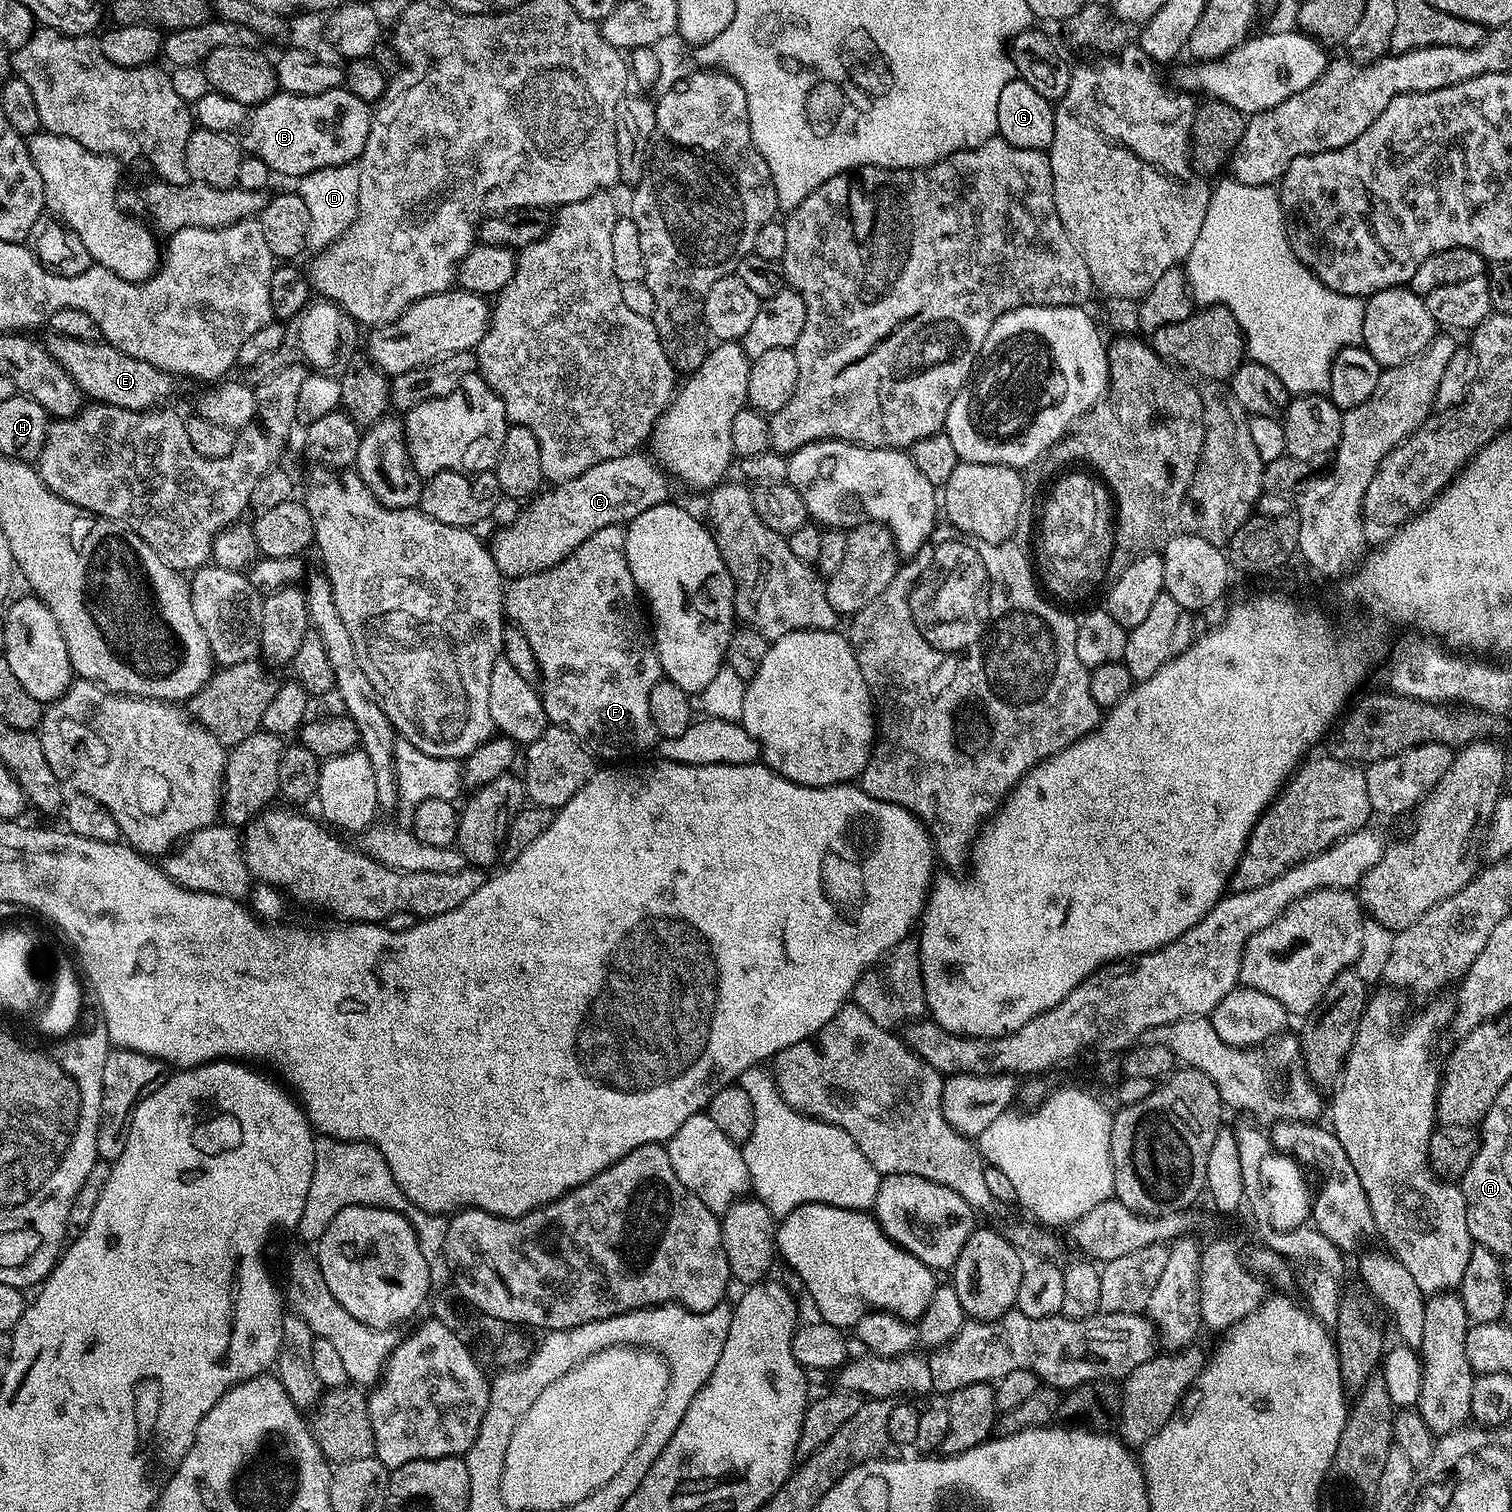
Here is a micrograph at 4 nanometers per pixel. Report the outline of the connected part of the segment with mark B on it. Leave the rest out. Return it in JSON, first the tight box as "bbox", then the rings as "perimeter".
{"bbox":[194,86,372,178],"perimeter":[[[343,86],[313,96],[296,96],[293,92],[280,90],[266,102],[251,106],[227,100],[222,94],[210,90],[195,104],[194,120],[201,128],[233,137],[247,155],[262,158],[273,173],[280,175],[281,172],[293,178],[305,176],[319,168],[333,168],[359,161],[372,125],[369,105]]]}

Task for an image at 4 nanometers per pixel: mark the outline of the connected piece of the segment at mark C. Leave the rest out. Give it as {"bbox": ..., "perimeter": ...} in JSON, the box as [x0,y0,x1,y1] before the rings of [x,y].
{"bbox":[490,451,673,578],"perimeter":[[[639,451],[626,454],[622,458],[610,458],[606,462],[598,462],[598,466],[590,466],[578,478],[559,481],[547,492],[541,491],[531,497],[523,505],[524,508],[516,516],[513,524],[508,524],[493,540],[490,540],[490,551],[494,562],[498,566],[501,577],[515,578],[518,576],[531,576],[534,572],[545,572],[569,556],[590,534],[603,528],[614,528],[627,525],[638,514],[650,510],[659,504],[669,503],[673,481],[667,472],[656,463],[651,455],[640,456]]]}

